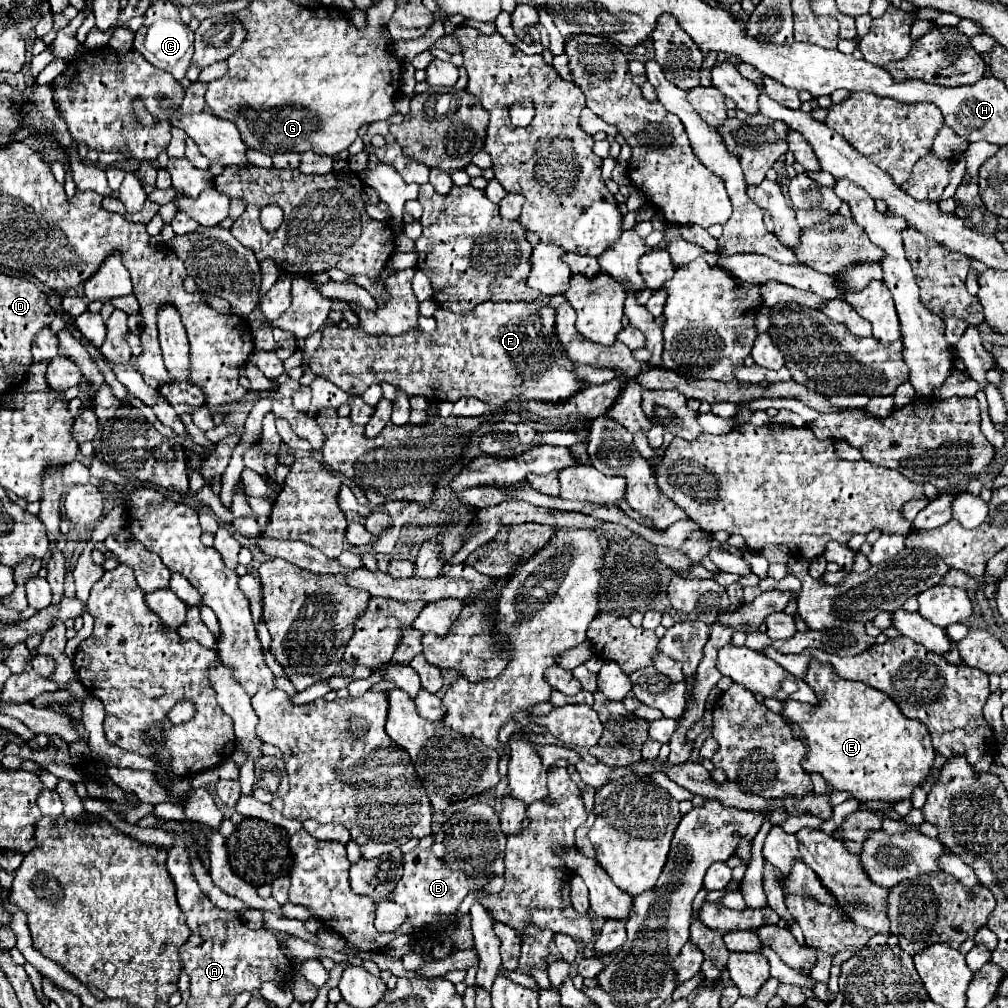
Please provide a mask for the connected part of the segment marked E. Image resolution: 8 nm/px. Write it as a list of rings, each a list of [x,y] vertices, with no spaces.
[[[817,659],[809,661],[803,681],[815,691],[817,705],[783,701],[781,711],[783,719],[793,729],[793,737],[803,741],[805,745],[803,769],[807,773],[819,773],[831,789],[849,791],[857,801],[879,799],[895,803],[911,797],[913,789],[927,779],[935,761],[935,751],[927,727],[917,719],[907,719],[885,693],[867,687],[861,681],[849,681],[839,677],[829,663],[821,663]]]

